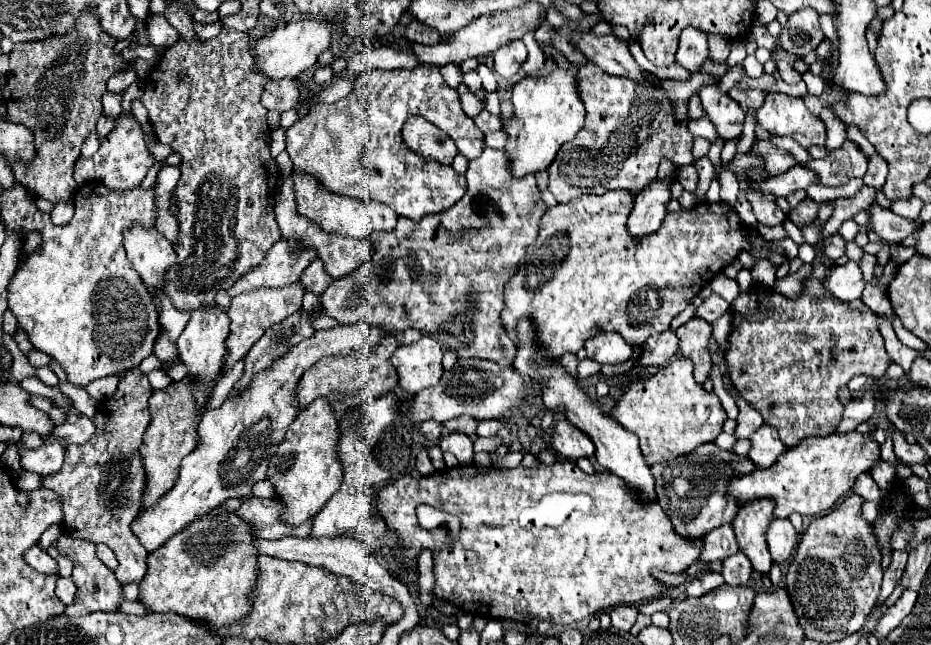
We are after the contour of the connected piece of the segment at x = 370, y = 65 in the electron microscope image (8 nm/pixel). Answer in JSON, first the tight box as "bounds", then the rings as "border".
{"bounds":[332,46,420,76],"border":[[[382,46],[382,48],[376,48],[376,50],[366,50],[366,52],[356,54],[354,58],[350,58],[348,68],[346,68],[346,60],[334,60],[332,62],[334,74],[340,74],[340,76],[362,74],[362,72],[374,70],[374,68],[390,70],[390,68],[414,68],[414,66],[420,66],[416,56],[398,52],[390,46]]]}

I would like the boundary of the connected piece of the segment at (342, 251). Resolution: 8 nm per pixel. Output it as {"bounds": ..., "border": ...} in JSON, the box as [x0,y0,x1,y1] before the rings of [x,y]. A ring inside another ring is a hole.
{"bounds":[274,176,372,278],"border":[[[280,176],[280,186],[276,186],[274,212],[276,212],[276,222],[282,230],[282,236],[286,236],[292,242],[292,246],[294,246],[294,242],[300,242],[304,246],[316,248],[318,258],[324,262],[324,266],[326,266],[328,274],[332,274],[332,278],[342,278],[342,276],[350,274],[354,268],[358,268],[362,262],[366,262],[372,254],[372,246],[368,244],[368,240],[356,240],[356,238],[346,238],[346,236],[334,234],[334,232],[326,232],[326,230],[320,228],[320,224],[316,224],[312,220],[306,220],[306,218],[300,218],[296,214],[296,202],[294,202],[294,194],[292,194],[290,176],[288,178]]]}

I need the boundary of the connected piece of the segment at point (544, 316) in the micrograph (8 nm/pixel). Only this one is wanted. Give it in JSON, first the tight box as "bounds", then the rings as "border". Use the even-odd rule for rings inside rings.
{"bounds":[502,190,782,360],"border":[[[608,190],[608,192],[600,194],[600,196],[596,196],[596,194],[584,194],[584,196],[568,202],[568,204],[558,204],[558,206],[546,210],[546,214],[544,214],[542,220],[540,220],[538,240],[536,240],[536,244],[532,244],[532,246],[528,248],[528,254],[524,256],[518,274],[512,278],[512,282],[508,282],[508,290],[506,290],[506,296],[504,296],[506,308],[504,308],[504,314],[502,314],[502,324],[506,326],[512,342],[516,342],[514,326],[516,326],[518,318],[524,316],[524,314],[532,314],[534,320],[538,320],[540,340],[542,340],[542,344],[544,344],[544,348],[546,348],[546,350],[542,350],[542,352],[538,354],[538,360],[544,360],[544,358],[548,358],[548,360],[550,360],[550,358],[560,358],[566,350],[568,350],[568,352],[578,352],[578,350],[584,346],[584,340],[590,338],[590,336],[600,334],[600,330],[604,330],[604,332],[618,332],[618,334],[620,334],[628,344],[632,344],[632,346],[644,344],[650,334],[656,334],[656,332],[660,332],[660,330],[666,330],[666,328],[670,326],[672,318],[678,316],[678,314],[694,300],[694,296],[696,296],[724,266],[728,266],[730,262],[734,262],[740,250],[748,248],[750,244],[756,244],[756,250],[754,250],[756,258],[760,258],[760,256],[770,258],[776,266],[780,266],[780,262],[782,262],[782,256],[778,256],[778,250],[776,250],[774,246],[770,246],[766,240],[758,240],[758,242],[748,240],[746,228],[740,228],[740,224],[734,224],[734,222],[738,222],[738,220],[732,220],[732,228],[722,228],[722,224],[710,224],[710,212],[668,212],[658,232],[652,232],[652,234],[646,234],[646,236],[632,236],[630,230],[628,230],[628,222],[626,222],[628,216],[630,216],[630,212],[632,212],[632,206],[634,206],[634,196],[632,196],[630,190]]]}

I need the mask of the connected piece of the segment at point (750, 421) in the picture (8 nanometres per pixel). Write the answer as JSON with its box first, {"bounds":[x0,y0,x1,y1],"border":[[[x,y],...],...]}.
{"bounds":[736,398,764,438],"border":[[[738,398],[736,400],[736,404],[738,404],[738,410],[740,410],[740,416],[738,416],[738,426],[736,426],[736,438],[748,438],[752,432],[756,432],[762,424],[764,424],[764,420],[762,420],[762,416],[760,416],[760,412],[756,412],[744,398]]]}

